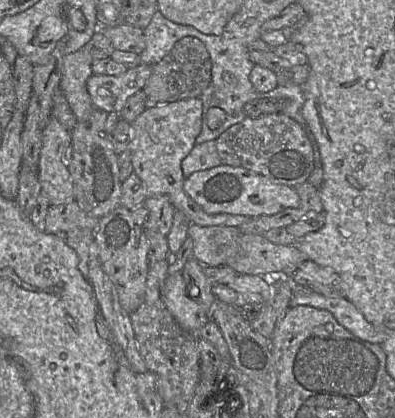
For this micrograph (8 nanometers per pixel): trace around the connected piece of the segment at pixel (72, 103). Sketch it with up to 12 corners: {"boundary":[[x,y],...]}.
{"boundary":[[90,40],[62,58],[59,88],[78,122],[95,108]]}

